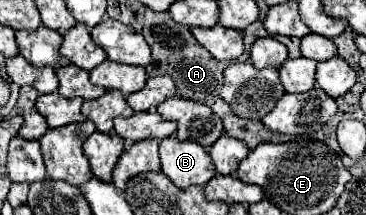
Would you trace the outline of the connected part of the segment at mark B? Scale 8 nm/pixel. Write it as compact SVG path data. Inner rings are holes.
M166 137L160 143L160 161L162 171L180 189L190 185L206 185L212 175L216 175L208 151L196 141L178 141L176 137Z

